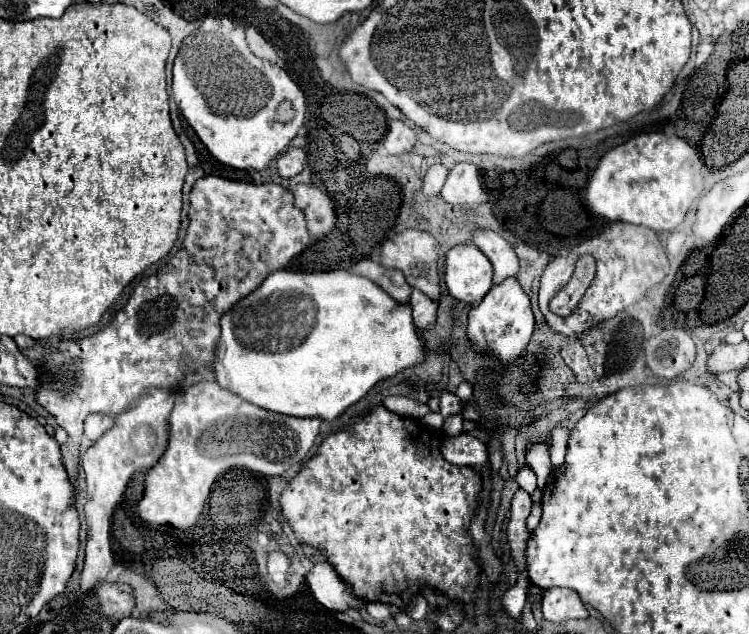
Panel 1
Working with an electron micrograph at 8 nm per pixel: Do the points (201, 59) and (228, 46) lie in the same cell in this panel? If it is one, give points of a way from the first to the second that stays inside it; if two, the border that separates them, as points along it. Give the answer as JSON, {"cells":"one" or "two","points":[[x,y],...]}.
{"cells":"one","points":[[214,50]]}

